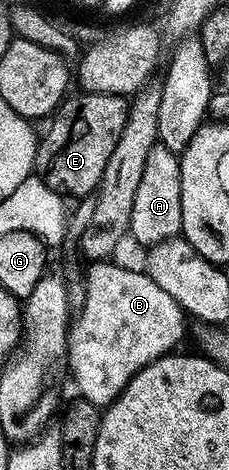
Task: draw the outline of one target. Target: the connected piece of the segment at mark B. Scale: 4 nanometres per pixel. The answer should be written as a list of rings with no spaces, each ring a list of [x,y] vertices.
[[[96,262],[84,284],[80,313],[68,325],[66,364],[72,367],[81,397],[97,406],[107,406],[150,362],[169,355],[184,336],[184,309],[154,282],[147,271],[135,272],[116,262]]]

